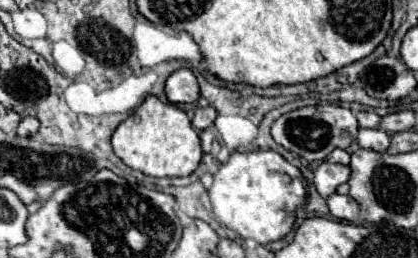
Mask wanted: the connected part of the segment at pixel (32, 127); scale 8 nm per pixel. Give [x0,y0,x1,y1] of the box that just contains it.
[17,117,39,137]

